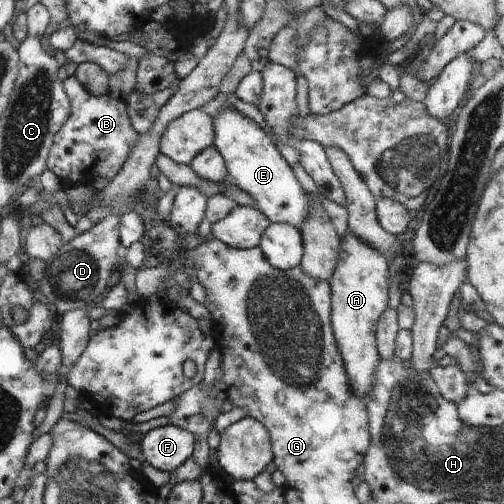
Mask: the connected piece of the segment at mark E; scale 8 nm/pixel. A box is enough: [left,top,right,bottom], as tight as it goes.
[213,107,311,231]

